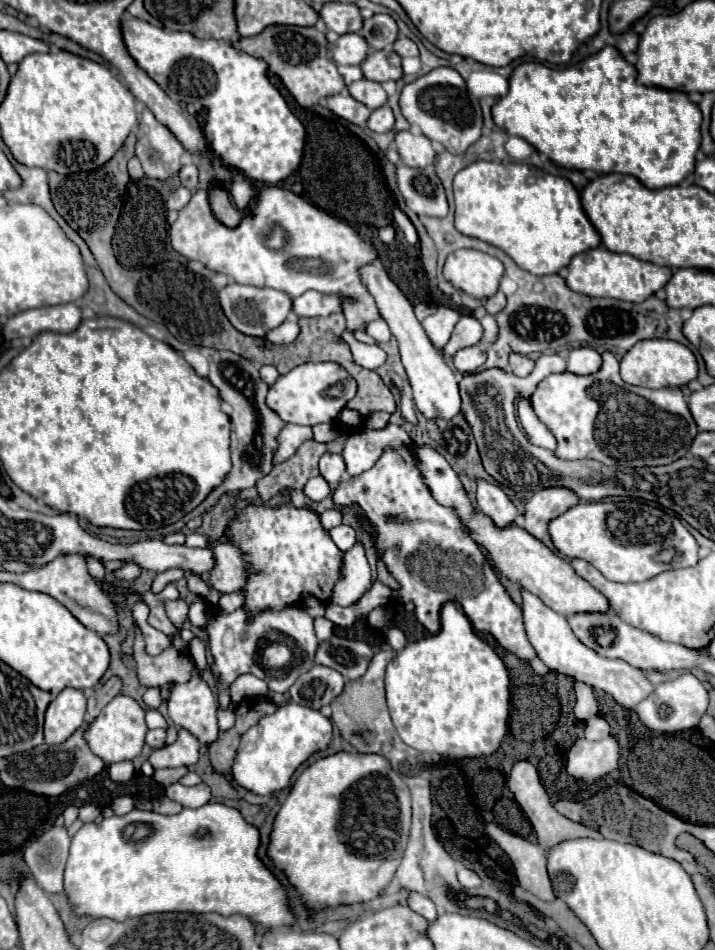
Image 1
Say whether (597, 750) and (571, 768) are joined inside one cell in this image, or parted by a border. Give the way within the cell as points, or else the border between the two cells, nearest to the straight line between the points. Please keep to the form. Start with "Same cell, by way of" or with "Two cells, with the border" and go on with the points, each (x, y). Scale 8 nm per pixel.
Same cell, by way of (584, 759)

